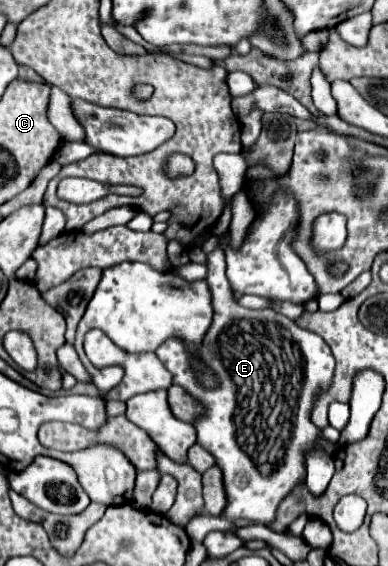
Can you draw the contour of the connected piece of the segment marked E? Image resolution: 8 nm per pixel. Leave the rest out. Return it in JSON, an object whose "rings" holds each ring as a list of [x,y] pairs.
{"rings":[[[216,248],[210,252],[206,266],[214,320],[198,348],[198,358],[218,374],[218,386],[206,390],[198,382],[194,370],[190,370],[190,356],[182,340],[168,338],[156,350],[172,374],[174,384],[182,386],[206,406],[206,414],[194,422],[198,444],[214,454],[216,464],[224,472],[228,506],[222,516],[192,518],[186,532],[194,540],[202,540],[212,530],[234,528],[232,522],[236,518],[270,524],[280,500],[306,476],[304,454],[312,448],[328,454],[336,450],[336,444],[326,442],[310,420],[316,394],[330,386],[334,374],[334,358],[326,342],[274,310],[250,310],[240,306],[226,278],[222,250]]]}

